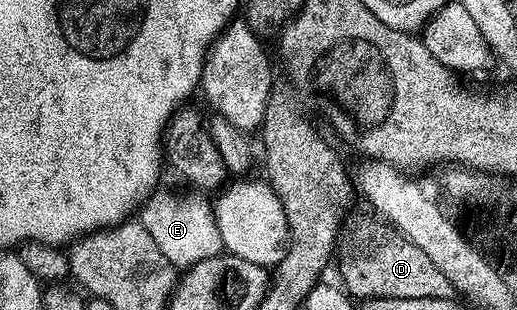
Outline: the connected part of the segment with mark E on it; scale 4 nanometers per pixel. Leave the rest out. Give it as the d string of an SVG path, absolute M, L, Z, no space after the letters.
M152 193L146 199L147 207L145 202L141 221L149 236L153 236L157 248L161 248L164 259L170 265L172 262L175 266L181 266L180 268L188 268L206 258L219 256L224 247L212 211L201 210L193 204L185 206L181 202L170 202L159 193Z

